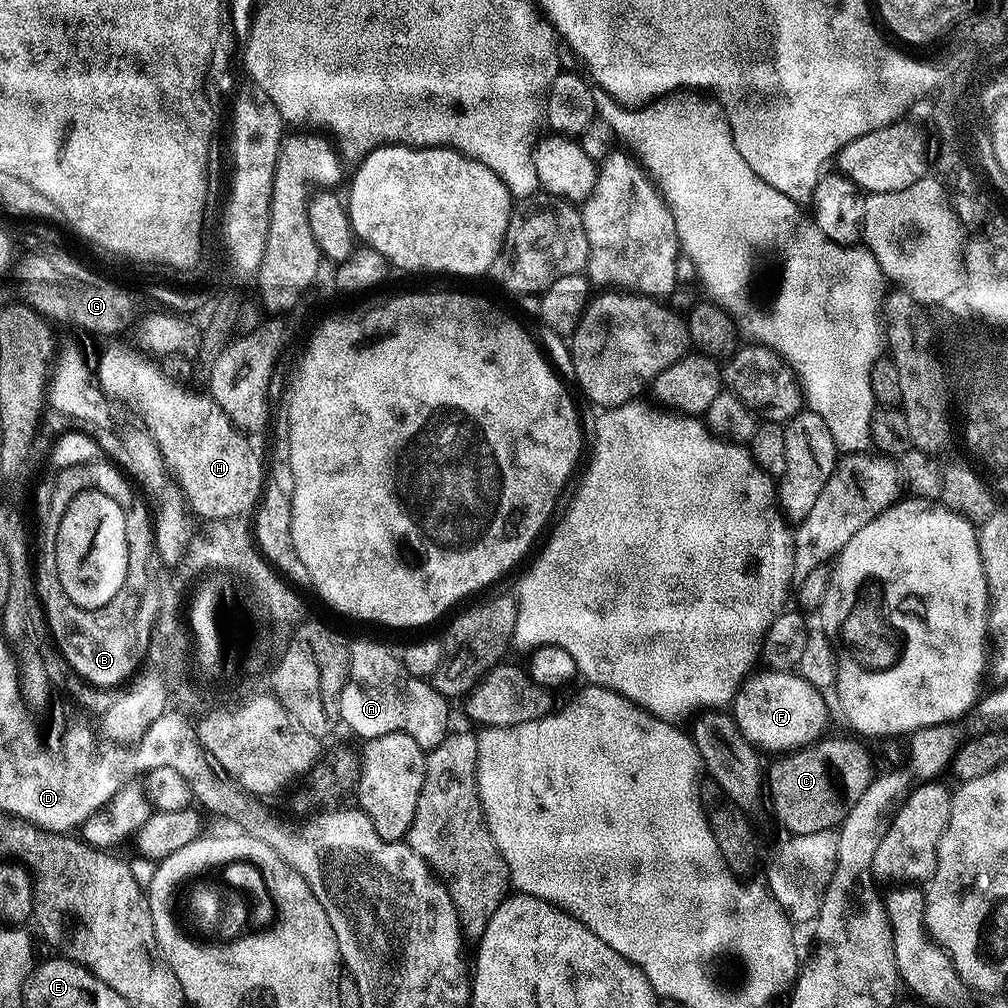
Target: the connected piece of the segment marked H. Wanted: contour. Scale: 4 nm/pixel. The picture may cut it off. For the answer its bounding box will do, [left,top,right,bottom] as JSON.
[98,348,266,521]

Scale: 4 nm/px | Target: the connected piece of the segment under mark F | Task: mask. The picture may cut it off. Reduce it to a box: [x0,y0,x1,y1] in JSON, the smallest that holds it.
[730,670,828,754]

